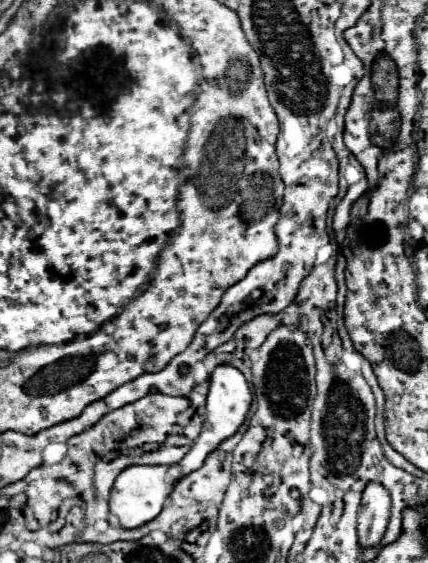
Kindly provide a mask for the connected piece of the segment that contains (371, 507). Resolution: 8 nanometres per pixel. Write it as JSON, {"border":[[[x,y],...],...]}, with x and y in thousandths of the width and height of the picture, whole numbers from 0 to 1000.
{"border":[[[883,854],[860,858],[836,901],[836,954],[846,972],[888,964],[911,918],[911,876]]]}

